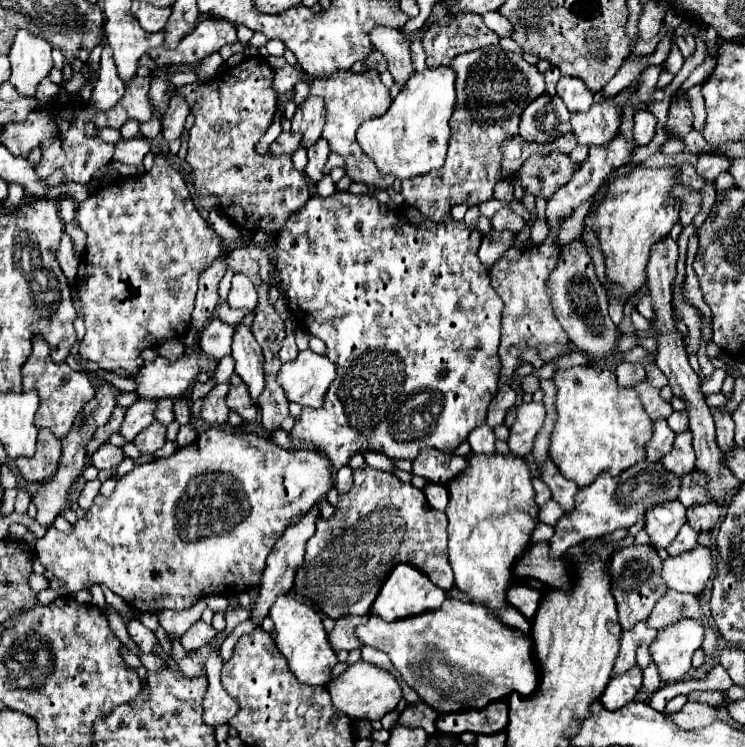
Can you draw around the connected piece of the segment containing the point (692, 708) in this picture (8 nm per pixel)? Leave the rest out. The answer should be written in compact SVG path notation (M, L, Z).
M686 702L684 708L674 712L670 718L674 724L678 724L684 730L696 730L696 728L704 728L716 720L716 708L710 704Z

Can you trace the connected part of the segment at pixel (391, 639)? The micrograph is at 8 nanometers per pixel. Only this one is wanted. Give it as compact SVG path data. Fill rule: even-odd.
M444 600L440 610L430 610L420 616L410 616L396 620L392 624L370 616L366 626L358 626L360 642L386 652L402 674L404 682L422 698L424 704L434 708L438 714L460 712L460 710L480 710L490 702L504 700L512 692L530 696L538 688L538 668L532 656L532 640L524 632L502 624L480 604L466 604L460 600Z

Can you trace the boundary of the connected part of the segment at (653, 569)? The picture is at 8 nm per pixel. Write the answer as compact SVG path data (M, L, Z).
M632 544L628 548L620 548L610 558L608 568L612 574L612 594L616 598L618 616L620 616L620 624L624 630L630 630L632 624L646 620L648 614L652 612L652 608L656 606L656 602L668 590L666 584L660 580L660 564L662 564L662 560L656 554L656 548L650 544L646 544L646 546Z

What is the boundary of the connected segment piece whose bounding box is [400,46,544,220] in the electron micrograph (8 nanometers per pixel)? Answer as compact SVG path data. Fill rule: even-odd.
M488 46L482 50L456 56L448 64L456 72L456 110L450 118L450 144L446 164L428 176L402 180L400 194L406 204L418 208L430 220L442 220L454 204L478 206L492 198L492 190L500 176L500 146L518 134L520 112L540 94L544 94L544 74L528 64L520 54Z

